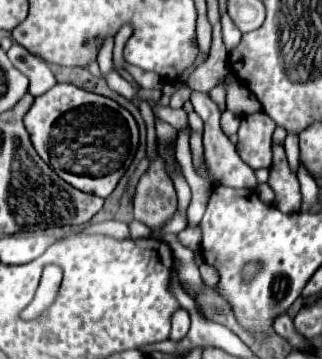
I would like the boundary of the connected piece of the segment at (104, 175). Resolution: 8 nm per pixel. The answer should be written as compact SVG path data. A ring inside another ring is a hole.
M56 84L38 96L24 124L38 156L62 180L100 198L110 196L138 150L138 124L132 114L118 102L74 84Z

